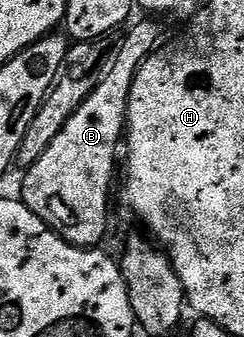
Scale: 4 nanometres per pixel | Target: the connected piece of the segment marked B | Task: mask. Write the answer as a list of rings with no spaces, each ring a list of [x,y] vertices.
[[[143,17],[140,23],[132,22],[126,28],[127,36],[119,43],[113,69],[109,69],[101,85],[97,85],[77,112],[69,117],[45,153],[24,172],[19,193],[21,201],[74,247],[98,248],[102,244],[99,242],[107,235],[107,210],[111,207],[115,154],[118,151],[120,154],[125,139],[129,93],[133,89],[137,69],[141,69],[143,62],[164,38],[162,29],[154,22],[158,23],[154,18]]]

